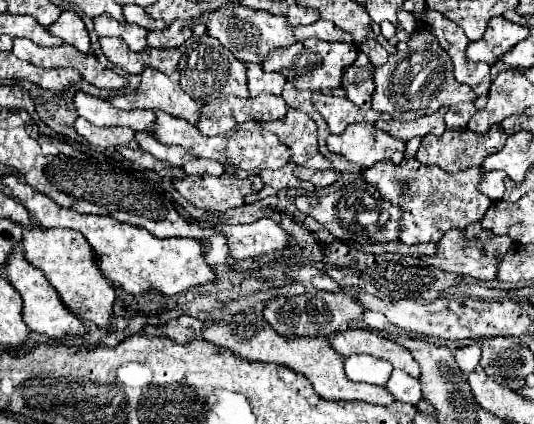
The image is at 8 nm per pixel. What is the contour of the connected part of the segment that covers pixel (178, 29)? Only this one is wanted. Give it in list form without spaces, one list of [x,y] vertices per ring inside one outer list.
[[[178,20],[166,30],[152,30],[148,34],[148,46],[150,48],[181,47],[193,36],[192,26],[190,21]]]

